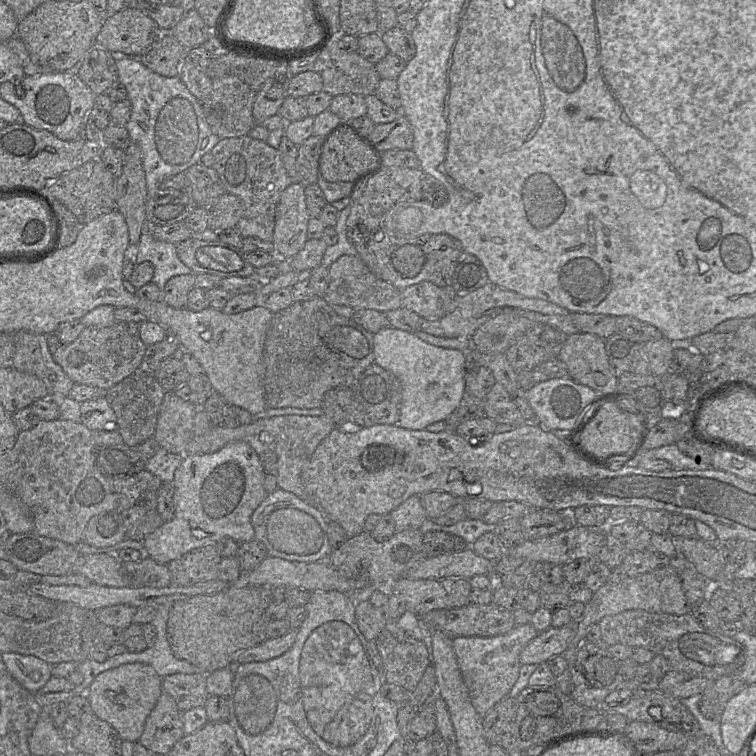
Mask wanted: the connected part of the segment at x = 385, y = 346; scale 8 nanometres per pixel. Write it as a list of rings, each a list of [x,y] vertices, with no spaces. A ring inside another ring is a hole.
[[[393,327],[373,334],[373,350],[374,363],[392,373],[401,384],[400,427],[424,430],[455,412],[465,393],[465,352],[428,344],[415,333]]]

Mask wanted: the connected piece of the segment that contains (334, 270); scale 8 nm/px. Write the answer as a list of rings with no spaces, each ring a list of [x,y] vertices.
[[[343,255],[330,267],[330,284],[324,299],[331,305],[354,310],[370,309],[382,313],[402,307],[401,291],[375,276],[359,256]]]

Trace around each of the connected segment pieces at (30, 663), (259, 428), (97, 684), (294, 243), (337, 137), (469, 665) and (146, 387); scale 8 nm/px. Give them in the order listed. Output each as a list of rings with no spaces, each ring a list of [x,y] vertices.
[[[2,653],[2,660],[11,676],[25,689],[35,693],[52,677],[50,665],[31,655]]]
[[[326,414],[255,417],[252,423],[240,424],[237,427],[212,426],[205,434],[192,438],[187,445],[186,454],[213,453],[228,443],[246,442],[258,455],[264,471],[276,477],[278,488],[291,492],[304,501],[310,501],[310,495],[301,481],[301,471],[316,448],[335,427]]]
[[[129,663],[100,673],[89,686],[86,696],[97,717],[110,724],[123,741],[136,743],[162,692],[162,678],[150,665]]]
[[[292,181],[281,193],[275,210],[273,245],[275,254],[291,259],[304,247],[310,214],[306,206],[304,187]]]
[[[340,129],[324,139],[319,174],[330,182],[352,182],[381,167],[379,152],[359,140],[349,129]]]
[[[531,624],[516,625],[509,632],[491,637],[454,637],[453,648],[467,686],[472,705],[483,717],[501,699],[507,697],[518,679],[520,654],[539,632]]]
[[[138,370],[106,391],[105,398],[116,415],[122,442],[130,447],[136,447],[155,434],[160,408],[167,391],[153,373]]]

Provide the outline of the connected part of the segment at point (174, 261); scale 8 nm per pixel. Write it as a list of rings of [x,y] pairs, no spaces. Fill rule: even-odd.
[[[145,220],[140,240],[137,245],[130,245],[128,258],[134,258],[135,262],[138,264],[145,261],[150,261],[154,265],[154,275],[152,282],[157,284],[159,289],[163,291],[170,278],[177,275],[191,274],[193,272],[179,259],[177,254],[177,244],[157,240],[153,237],[153,226],[158,225],[152,225],[147,220]]]

